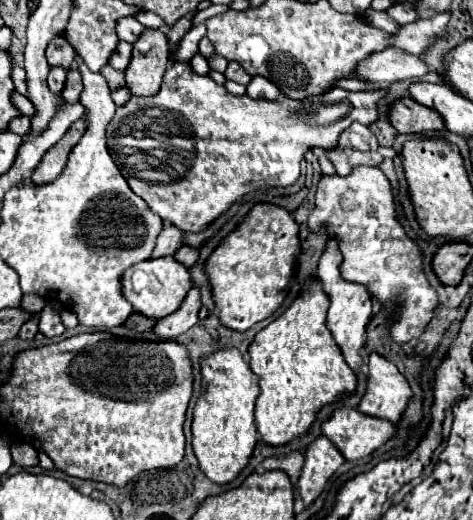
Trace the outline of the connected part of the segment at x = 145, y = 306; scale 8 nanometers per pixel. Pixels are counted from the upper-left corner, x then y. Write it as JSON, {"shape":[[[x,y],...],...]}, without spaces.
{"shape":[[[172,256],[138,262],[138,264],[130,266],[120,278],[122,296],[132,304],[132,308],[136,308],[138,314],[142,314],[146,318],[154,318],[154,320],[172,314],[172,310],[176,310],[180,306],[180,300],[184,300],[190,286],[192,284],[190,284],[188,268],[178,264]]]}

